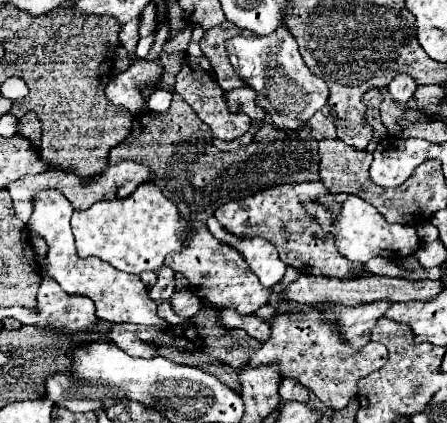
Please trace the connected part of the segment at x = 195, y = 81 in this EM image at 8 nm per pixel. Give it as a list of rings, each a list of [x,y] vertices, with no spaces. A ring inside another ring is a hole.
[[[189,23],[189,29],[191,29],[193,35],[191,35],[191,41],[189,41],[187,51],[185,51],[185,57],[183,57],[183,67],[177,73],[175,91],[193,107],[193,111],[197,113],[197,117],[211,127],[213,137],[223,139],[223,141],[239,139],[241,135],[245,135],[251,129],[251,119],[245,113],[231,113],[229,111],[229,107],[225,105],[225,91],[219,87],[219,83],[215,79],[211,79],[211,73],[203,71],[199,67],[199,63],[197,63],[203,57],[203,51],[199,47],[199,41],[201,41],[205,29],[201,25],[193,25],[193,23]]]

